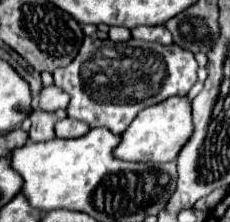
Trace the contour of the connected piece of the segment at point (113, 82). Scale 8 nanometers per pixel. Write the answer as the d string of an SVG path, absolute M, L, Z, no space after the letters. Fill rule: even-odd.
M85 36L75 60L55 70L53 78L55 86L71 94L69 118L81 120L89 128L103 126L113 134L123 134L143 108L155 106L171 96L185 96L197 82L197 70L195 56L175 44L163 46L133 38L127 42L111 42Z

